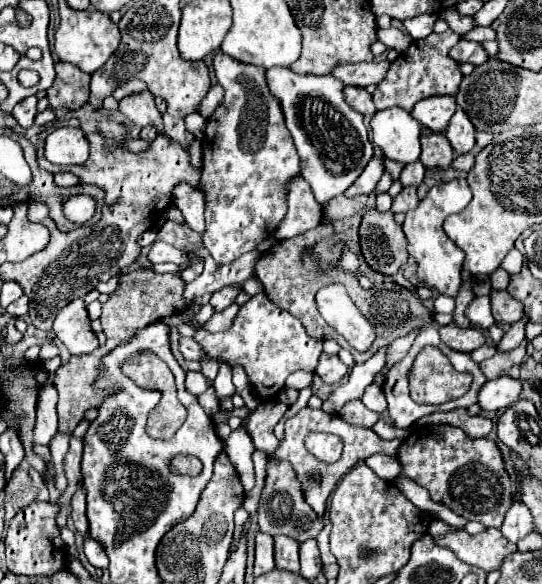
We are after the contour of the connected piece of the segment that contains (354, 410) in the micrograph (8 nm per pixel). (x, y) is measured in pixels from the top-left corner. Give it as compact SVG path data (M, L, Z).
M359 399L347 401L339 411L339 417L343 417L343 421L359 425L359 427L373 427L373 411L369 411Z

